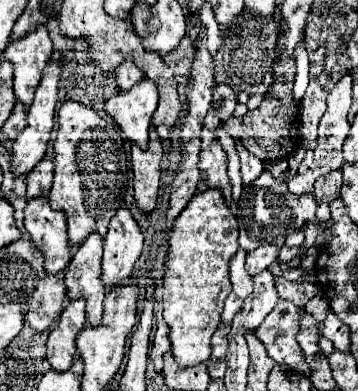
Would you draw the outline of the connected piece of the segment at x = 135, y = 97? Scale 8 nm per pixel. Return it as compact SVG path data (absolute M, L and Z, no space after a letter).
M144 77L132 89L118 91L116 95L112 95L104 103L104 109L122 127L126 139L146 149L148 129L156 105L158 105L158 87L154 85L154 81Z

